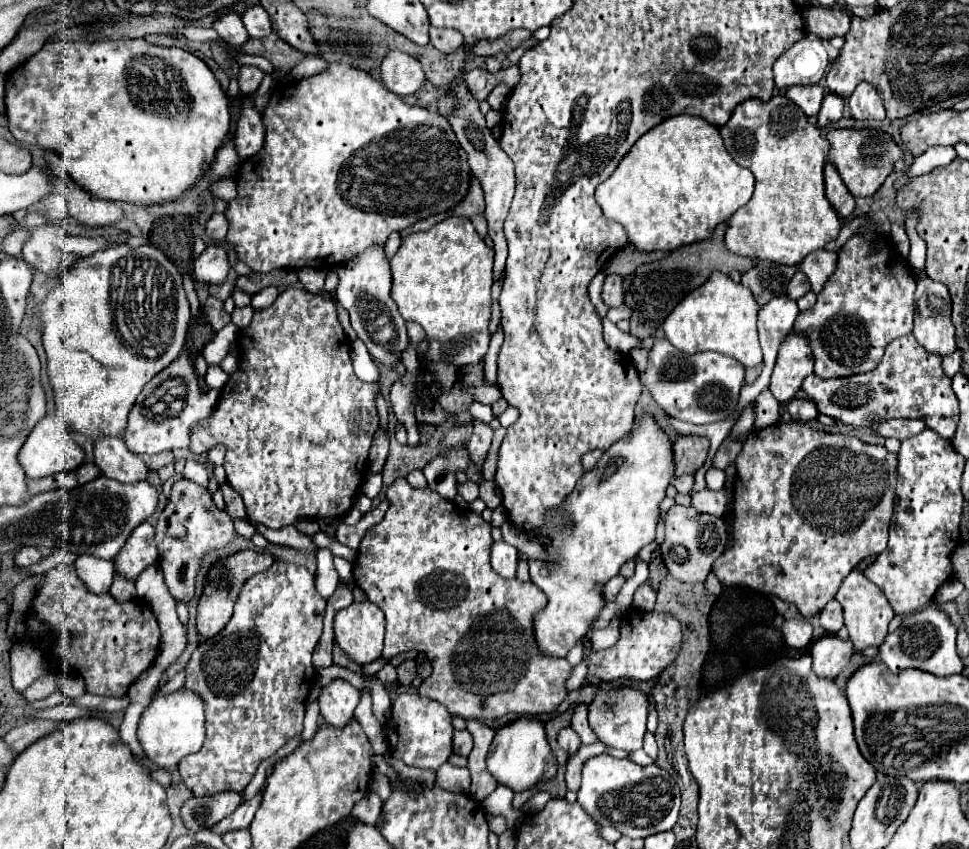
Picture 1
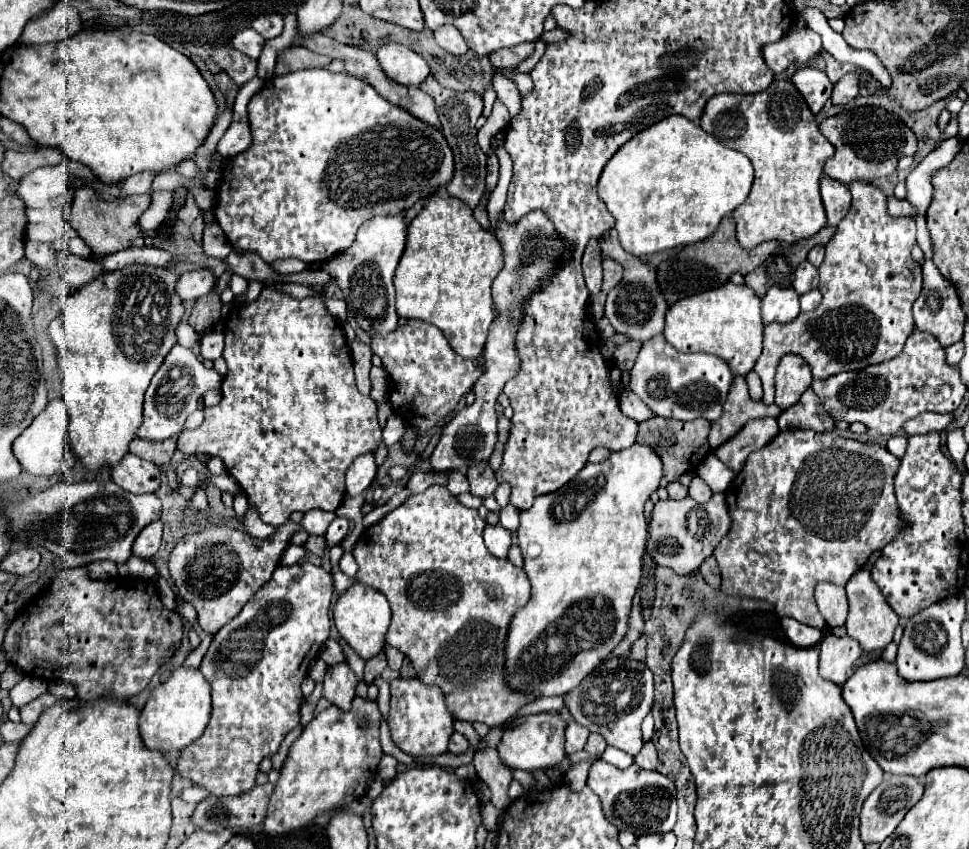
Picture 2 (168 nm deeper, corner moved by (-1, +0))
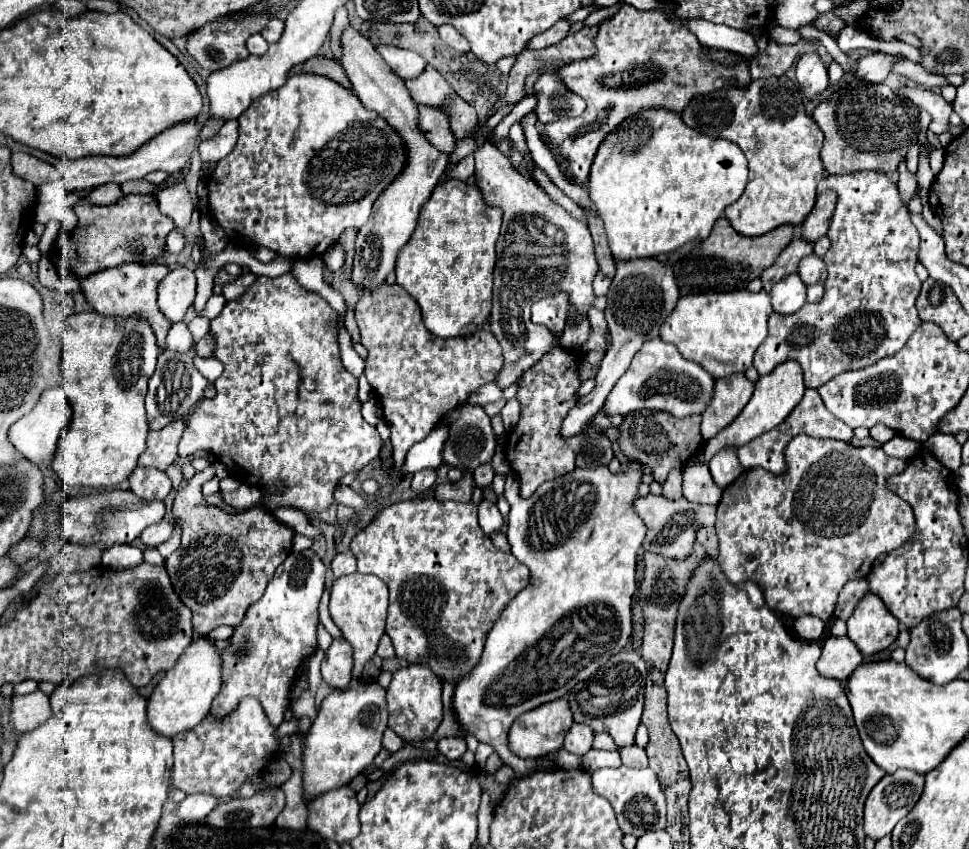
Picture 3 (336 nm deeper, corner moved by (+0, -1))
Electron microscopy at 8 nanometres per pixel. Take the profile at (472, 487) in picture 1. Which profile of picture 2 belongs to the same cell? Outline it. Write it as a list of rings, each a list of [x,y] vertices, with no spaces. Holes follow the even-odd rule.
[[[450,471],[450,475],[448,475],[448,491],[452,495],[460,495],[460,493],[468,491],[468,481],[466,481],[466,475],[462,471]]]

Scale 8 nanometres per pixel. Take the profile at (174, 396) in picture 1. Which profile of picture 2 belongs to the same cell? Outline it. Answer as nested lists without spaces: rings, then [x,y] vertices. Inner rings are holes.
[[[174,345],[174,349],[166,355],[162,367],[152,377],[152,383],[146,391],[144,423],[138,431],[138,437],[148,441],[164,441],[172,435],[180,435],[186,417],[198,409],[202,395],[210,389],[220,389],[220,383],[222,383],[222,375],[218,371],[206,369],[190,349]]]

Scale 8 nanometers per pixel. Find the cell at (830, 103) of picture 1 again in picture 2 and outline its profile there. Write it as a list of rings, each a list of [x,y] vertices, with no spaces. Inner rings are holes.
[[[846,73],[836,85],[834,85],[834,91],[832,91],[832,101],[834,105],[840,105],[840,103],[848,103],[850,99],[854,99],[862,87],[864,79],[858,75],[858,73]]]

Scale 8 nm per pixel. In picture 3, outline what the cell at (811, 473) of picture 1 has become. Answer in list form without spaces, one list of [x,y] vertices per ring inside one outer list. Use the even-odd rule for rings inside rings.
[[[801,434],[787,444],[785,464],[787,464],[787,470],[779,476],[769,472],[769,470],[763,470],[763,468],[749,468],[735,480],[735,484],[731,484],[729,488],[723,490],[723,498],[721,498],[719,508],[717,508],[717,524],[715,524],[715,530],[719,536],[719,566],[731,584],[741,584],[745,580],[755,582],[763,590],[765,602],[773,612],[791,616],[793,620],[809,614],[809,616],[821,618],[823,622],[829,622],[829,618],[833,616],[833,606],[837,602],[837,594],[839,594],[841,586],[845,586],[845,582],[849,582],[849,580],[865,578],[869,574],[875,558],[895,550],[897,546],[907,542],[911,538],[911,534],[915,534],[915,514],[913,514],[911,506],[907,502],[903,502],[895,492],[891,492],[887,486],[887,480],[891,476],[899,474],[901,470],[905,470],[907,462],[901,458],[891,458],[891,456],[883,454],[881,448],[873,448],[873,446],[855,448],[849,442],[829,440],[829,438],[821,440],[821,438],[809,438],[807,434]]]

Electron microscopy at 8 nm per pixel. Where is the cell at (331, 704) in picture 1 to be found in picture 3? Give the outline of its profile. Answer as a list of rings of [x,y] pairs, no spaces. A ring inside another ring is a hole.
[[[343,638],[333,640],[331,648],[325,652],[325,660],[321,662],[321,674],[323,674],[323,680],[331,688],[343,690],[353,680],[353,676],[351,676],[353,658],[351,656],[353,656],[353,650]]]

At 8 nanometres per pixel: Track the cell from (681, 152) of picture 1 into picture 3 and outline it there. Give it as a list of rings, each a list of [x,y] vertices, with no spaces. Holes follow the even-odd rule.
[[[643,110],[637,118],[621,126],[601,144],[593,170],[589,174],[589,194],[605,222],[609,246],[615,258],[651,258],[677,250],[679,246],[705,240],[723,210],[741,198],[747,186],[747,158],[729,140],[709,138],[689,128],[679,114],[671,110]]]

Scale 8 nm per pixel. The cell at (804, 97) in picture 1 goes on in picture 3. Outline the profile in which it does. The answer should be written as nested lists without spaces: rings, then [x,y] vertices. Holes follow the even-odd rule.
[[[809,52],[809,54],[803,54],[799,58],[799,62],[797,62],[797,84],[809,100],[819,98],[827,90],[827,86],[829,86],[827,68],[817,54]]]

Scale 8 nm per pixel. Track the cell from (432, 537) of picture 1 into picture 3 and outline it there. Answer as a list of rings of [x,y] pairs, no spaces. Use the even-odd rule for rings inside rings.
[[[435,492],[387,506],[351,540],[351,552],[357,558],[357,570],[361,574],[373,574],[389,588],[391,600],[385,630],[393,640],[397,658],[405,658],[411,664],[427,664],[437,678],[453,684],[479,664],[491,626],[519,590],[529,584],[529,568],[513,554],[497,550],[493,542],[481,534],[477,526],[477,506],[473,502],[439,502]]]

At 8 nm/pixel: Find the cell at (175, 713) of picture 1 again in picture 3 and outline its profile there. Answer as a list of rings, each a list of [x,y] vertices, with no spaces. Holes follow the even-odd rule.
[[[209,640],[193,642],[149,696],[147,700],[149,726],[157,734],[163,734],[165,738],[173,738],[181,732],[193,730],[207,718],[211,702],[219,692],[219,686],[221,686],[221,654],[211,646]]]

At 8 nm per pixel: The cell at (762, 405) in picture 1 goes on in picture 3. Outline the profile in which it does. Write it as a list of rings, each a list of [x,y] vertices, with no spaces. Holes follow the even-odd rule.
[[[869,170],[851,172],[845,176],[829,176],[825,184],[827,188],[837,188],[839,194],[837,210],[827,232],[831,248],[823,256],[823,262],[827,264],[827,280],[823,284],[825,294],[817,304],[805,304],[801,310],[797,310],[797,314],[771,314],[769,336],[753,358],[753,366],[759,376],[771,374],[775,366],[785,360],[797,360],[801,368],[805,368],[807,388],[819,388],[841,372],[867,368],[881,358],[897,354],[921,324],[915,308],[915,298],[921,292],[921,280],[915,274],[919,234],[899,198],[897,184],[883,172]]]

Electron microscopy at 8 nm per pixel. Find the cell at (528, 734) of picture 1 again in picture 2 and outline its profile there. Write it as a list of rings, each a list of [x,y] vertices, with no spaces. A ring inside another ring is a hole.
[[[538,713],[538,715],[528,715],[518,719],[512,729],[504,731],[500,743],[498,743],[498,753],[500,759],[510,767],[510,769],[524,769],[524,771],[534,771],[534,769],[546,769],[552,765],[562,763],[564,759],[564,729],[566,721],[560,717],[560,713]]]

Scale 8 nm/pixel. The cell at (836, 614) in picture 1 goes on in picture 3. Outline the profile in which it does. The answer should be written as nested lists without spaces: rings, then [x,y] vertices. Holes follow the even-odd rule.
[[[865,578],[861,580],[851,580],[847,582],[841,592],[839,592],[839,598],[837,598],[837,604],[835,604],[835,618],[839,620],[847,620],[855,608],[855,604],[863,598],[863,594],[869,590],[869,584]]]

